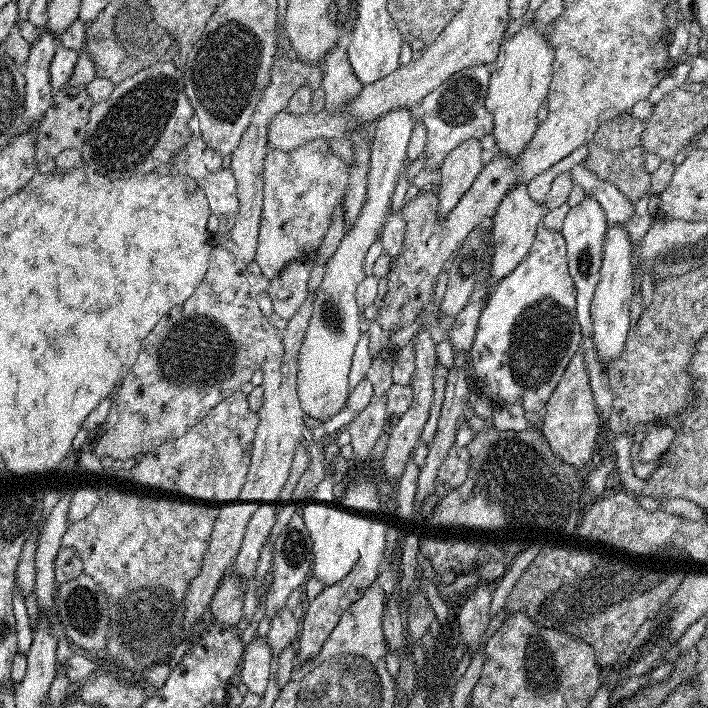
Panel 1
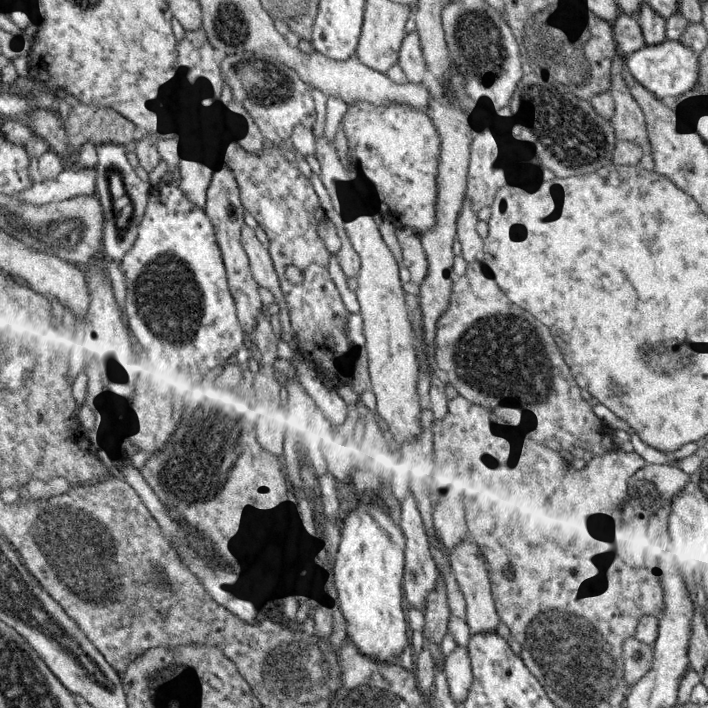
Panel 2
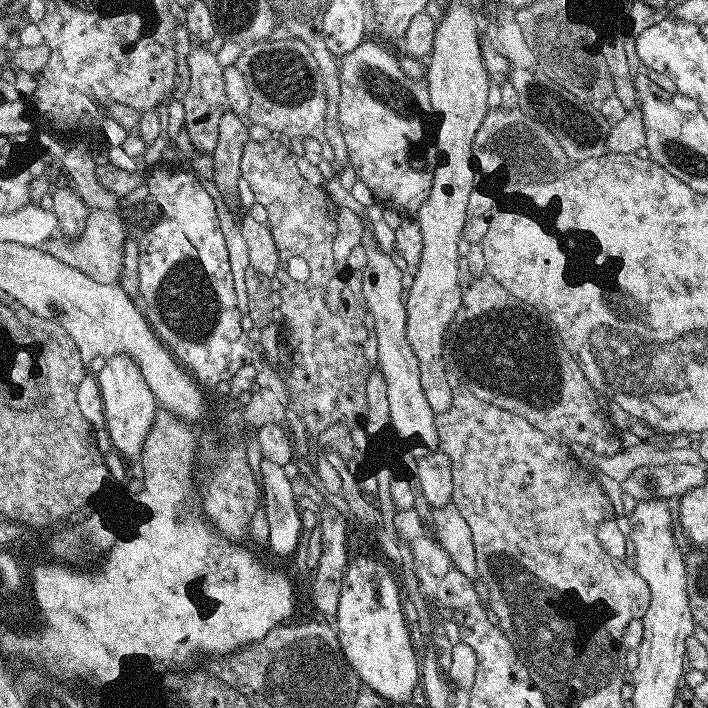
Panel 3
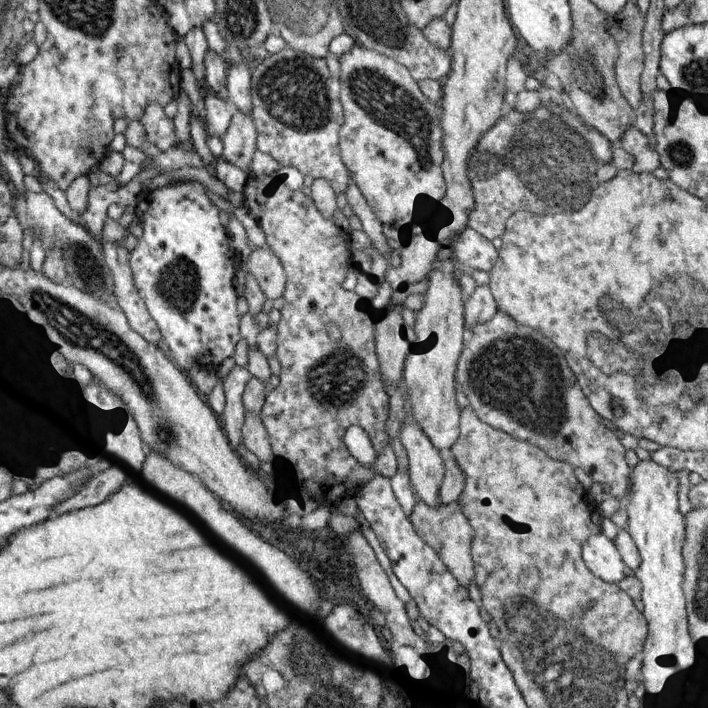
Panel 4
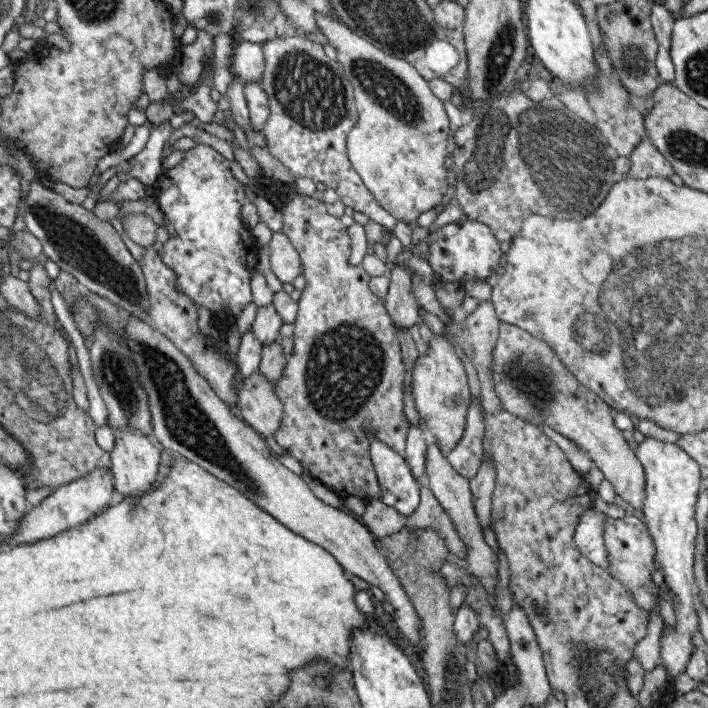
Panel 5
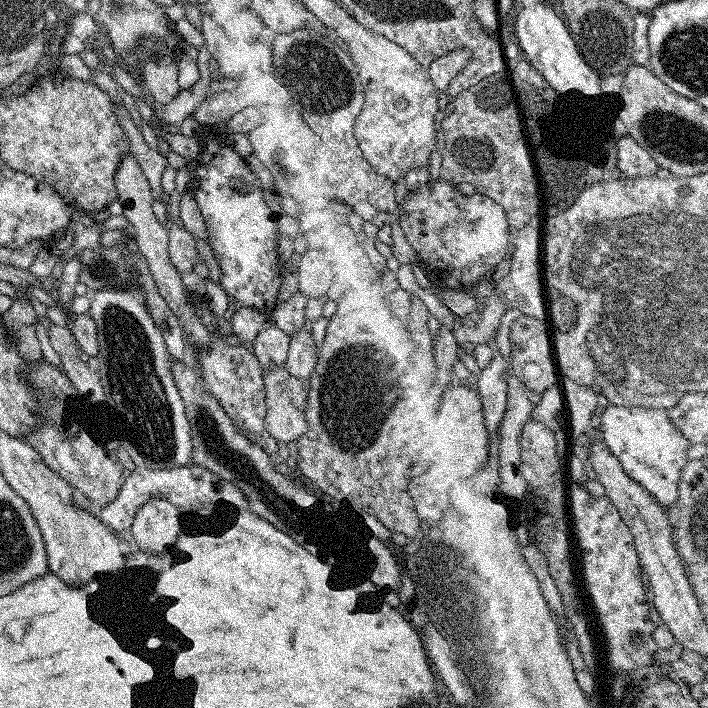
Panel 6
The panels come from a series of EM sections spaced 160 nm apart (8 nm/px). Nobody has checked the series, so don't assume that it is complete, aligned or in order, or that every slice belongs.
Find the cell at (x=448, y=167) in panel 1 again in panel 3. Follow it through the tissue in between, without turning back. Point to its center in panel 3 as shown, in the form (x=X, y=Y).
(x=238, y=99)

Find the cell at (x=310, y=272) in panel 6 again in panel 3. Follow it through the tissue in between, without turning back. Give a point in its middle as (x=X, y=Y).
(x=262, y=257)

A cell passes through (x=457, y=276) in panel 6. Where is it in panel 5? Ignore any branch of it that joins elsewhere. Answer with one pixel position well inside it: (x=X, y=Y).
(x=467, y=250)

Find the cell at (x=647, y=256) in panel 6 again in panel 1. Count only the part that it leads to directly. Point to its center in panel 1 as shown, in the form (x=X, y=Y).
(x=66, y=277)

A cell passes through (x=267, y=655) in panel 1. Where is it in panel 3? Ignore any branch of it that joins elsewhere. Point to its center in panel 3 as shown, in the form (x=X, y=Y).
(x=463, y=670)

